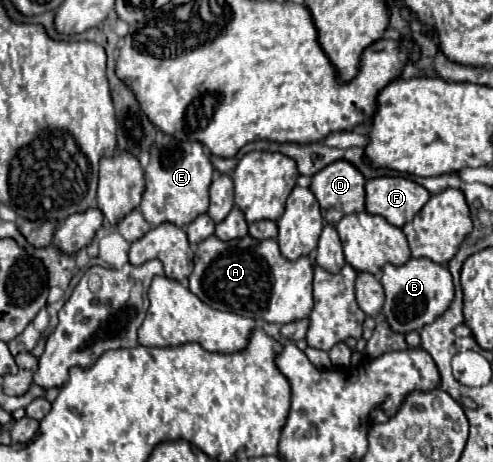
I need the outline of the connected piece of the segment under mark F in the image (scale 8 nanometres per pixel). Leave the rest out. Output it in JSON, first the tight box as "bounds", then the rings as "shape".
{"bounds":[366,176,430,228],"shape":[[[380,176],[366,182],[366,210],[402,228],[428,202],[430,192],[404,176]]]}

